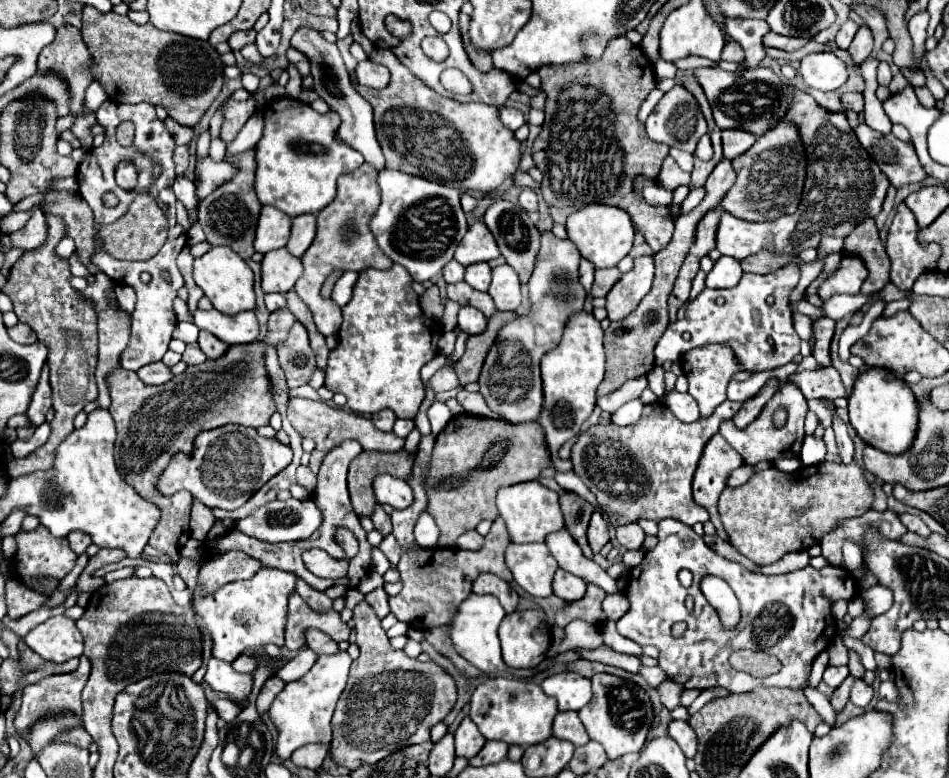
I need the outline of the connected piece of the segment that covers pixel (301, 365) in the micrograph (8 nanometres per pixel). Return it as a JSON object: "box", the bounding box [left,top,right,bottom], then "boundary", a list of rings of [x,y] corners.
{"box":[276,321,316,389],"boundary":[[[296,321],[288,333],[288,339],[284,339],[284,343],[280,343],[280,347],[276,349],[278,349],[278,361],[280,361],[280,367],[284,369],[288,387],[294,389],[308,383],[312,371],[316,369],[316,359],[310,349],[308,333],[304,325]]]}

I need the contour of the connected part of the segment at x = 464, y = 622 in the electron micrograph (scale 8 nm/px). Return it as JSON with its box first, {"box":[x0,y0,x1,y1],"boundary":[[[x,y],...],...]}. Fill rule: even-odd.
{"box":[448,593,506,673],"boundary":[[[472,593],[456,607],[456,613],[450,621],[448,635],[454,643],[454,649],[458,651],[458,655],[462,655],[468,663],[472,663],[476,669],[484,673],[500,673],[506,669],[506,663],[502,661],[502,655],[500,655],[500,641],[498,641],[498,627],[504,615],[506,613],[500,607],[500,601],[496,597],[492,595],[480,597]]]}

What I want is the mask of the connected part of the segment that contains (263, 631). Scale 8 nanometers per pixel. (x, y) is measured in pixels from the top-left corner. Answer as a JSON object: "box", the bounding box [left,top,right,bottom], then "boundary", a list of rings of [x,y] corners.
{"box":[194,569,296,663],"boundary":[[[260,569],[248,581],[232,581],[214,595],[194,599],[196,615],[206,633],[214,639],[212,655],[232,663],[242,653],[262,653],[264,643],[284,645],[284,627],[288,619],[288,597],[296,591],[296,575],[278,569]]]}

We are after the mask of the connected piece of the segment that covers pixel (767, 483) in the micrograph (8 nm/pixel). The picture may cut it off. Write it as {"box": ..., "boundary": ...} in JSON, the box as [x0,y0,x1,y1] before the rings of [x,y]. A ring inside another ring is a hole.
{"box":[718,461,872,565],"boundary":[[[852,461],[850,465],[820,463],[800,467],[796,473],[782,473],[771,466],[752,475],[744,487],[726,487],[718,511],[730,543],[756,565],[770,565],[786,553],[818,545],[838,521],[864,515],[870,505],[872,489],[862,469]]]}

